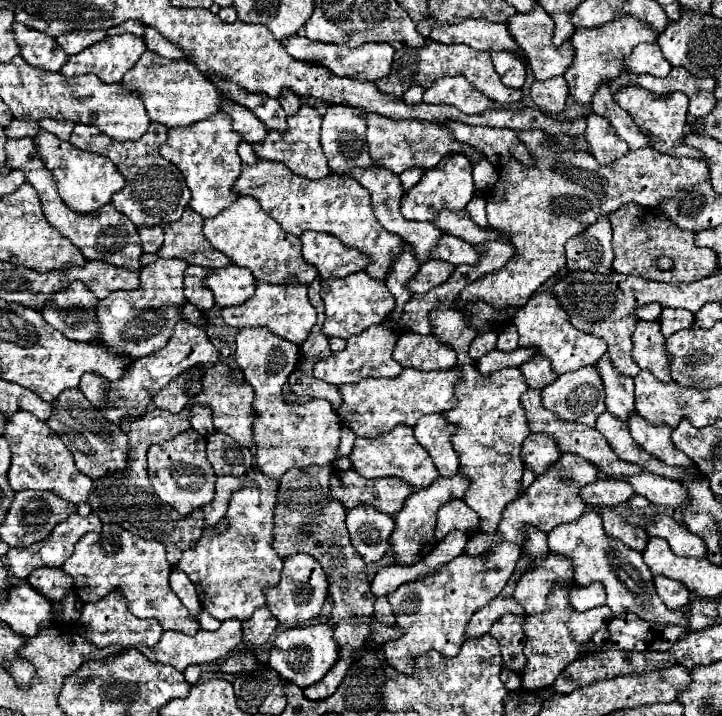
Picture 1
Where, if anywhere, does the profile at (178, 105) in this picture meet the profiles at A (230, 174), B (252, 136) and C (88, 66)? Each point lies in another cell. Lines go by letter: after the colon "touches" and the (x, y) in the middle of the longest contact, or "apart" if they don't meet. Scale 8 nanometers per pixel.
A: touches (195, 122)
B: touches (225, 104)
C: touches (133, 65)

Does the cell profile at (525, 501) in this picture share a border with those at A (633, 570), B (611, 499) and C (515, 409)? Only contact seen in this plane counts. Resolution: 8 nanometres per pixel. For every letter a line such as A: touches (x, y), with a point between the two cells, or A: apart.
A: touches (568, 522)
B: touches (582, 488)
C: touches (502, 517)

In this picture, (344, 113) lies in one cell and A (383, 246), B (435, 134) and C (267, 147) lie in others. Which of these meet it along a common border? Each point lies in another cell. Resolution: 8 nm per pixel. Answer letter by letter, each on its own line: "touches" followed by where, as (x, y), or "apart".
A: touches (340, 173)
B: touches (366, 136)
C: touches (321, 145)

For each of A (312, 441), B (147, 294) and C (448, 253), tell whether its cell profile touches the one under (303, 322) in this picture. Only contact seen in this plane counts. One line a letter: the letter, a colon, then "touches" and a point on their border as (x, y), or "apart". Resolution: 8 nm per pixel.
A: touches (273, 332)
B: apart
C: apart

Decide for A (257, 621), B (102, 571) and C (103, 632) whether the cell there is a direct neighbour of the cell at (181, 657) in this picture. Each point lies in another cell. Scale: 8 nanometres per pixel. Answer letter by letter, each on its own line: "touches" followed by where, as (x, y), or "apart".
A: touches (242, 633)
B: touches (182, 632)
C: touches (152, 646)

